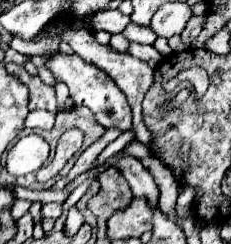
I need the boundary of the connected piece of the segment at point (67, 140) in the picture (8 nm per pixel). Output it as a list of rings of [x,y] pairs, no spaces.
[[[75,128],[67,130],[59,138],[55,158],[37,172],[37,180],[51,180],[53,176],[57,176],[61,172],[61,168],[67,164],[67,160],[73,158],[75,152],[81,148],[81,142],[83,142],[83,132],[81,130],[75,130]]]

